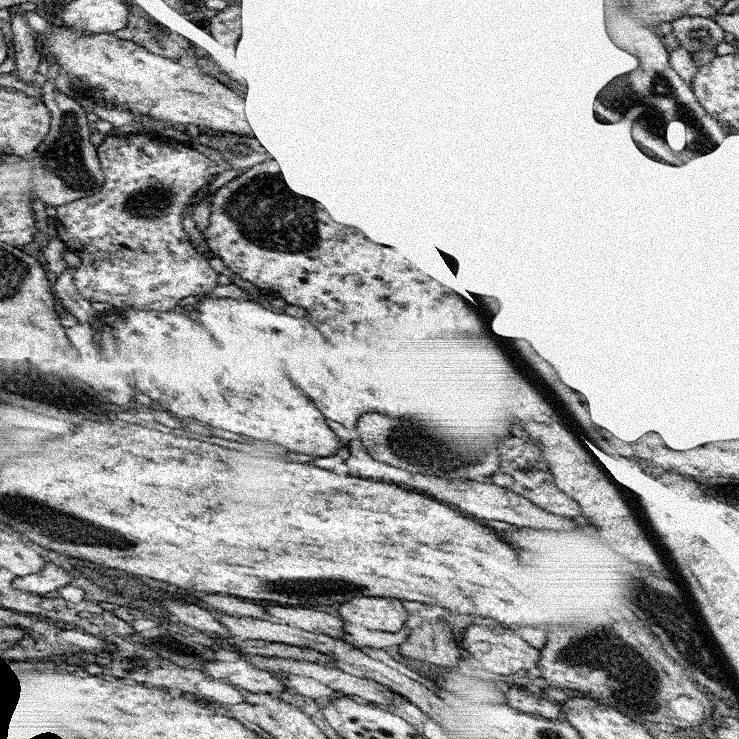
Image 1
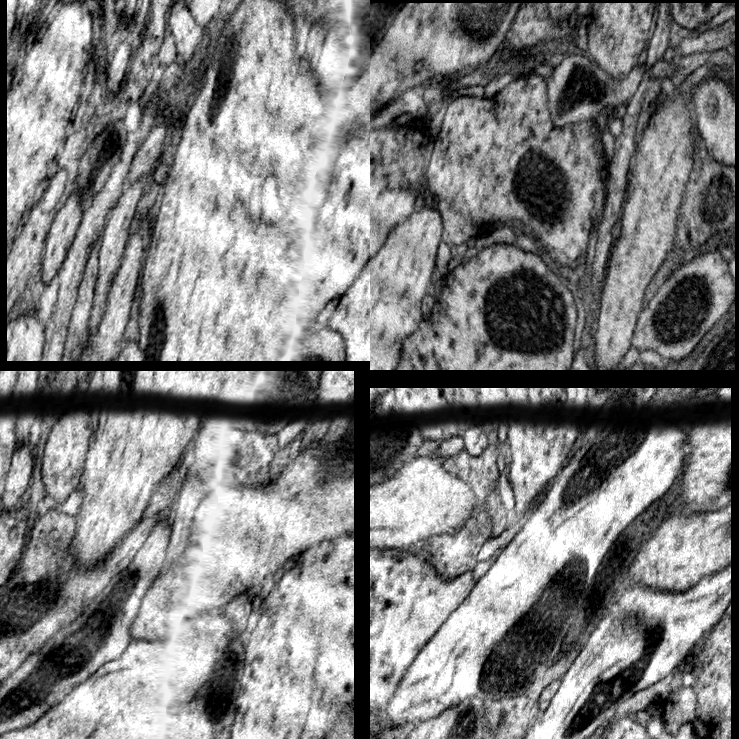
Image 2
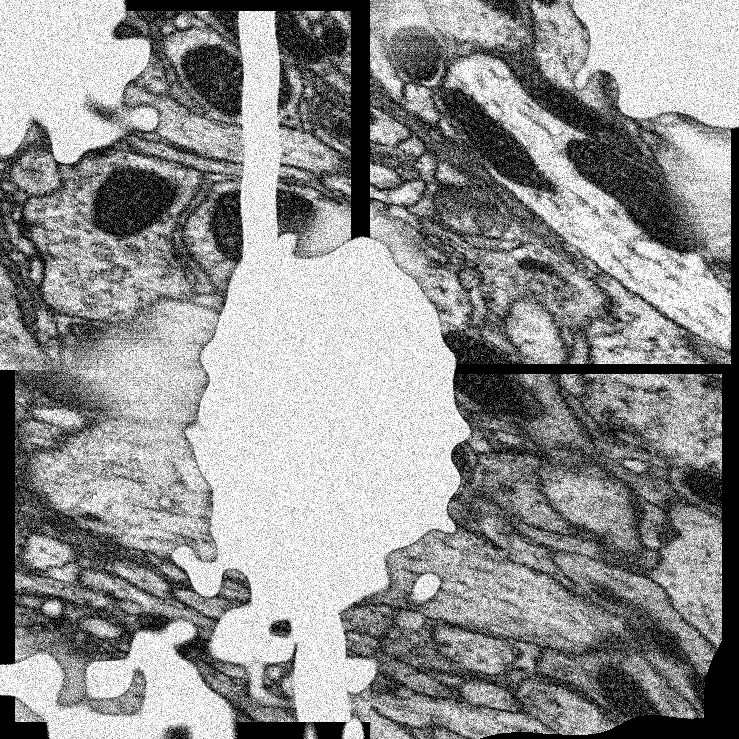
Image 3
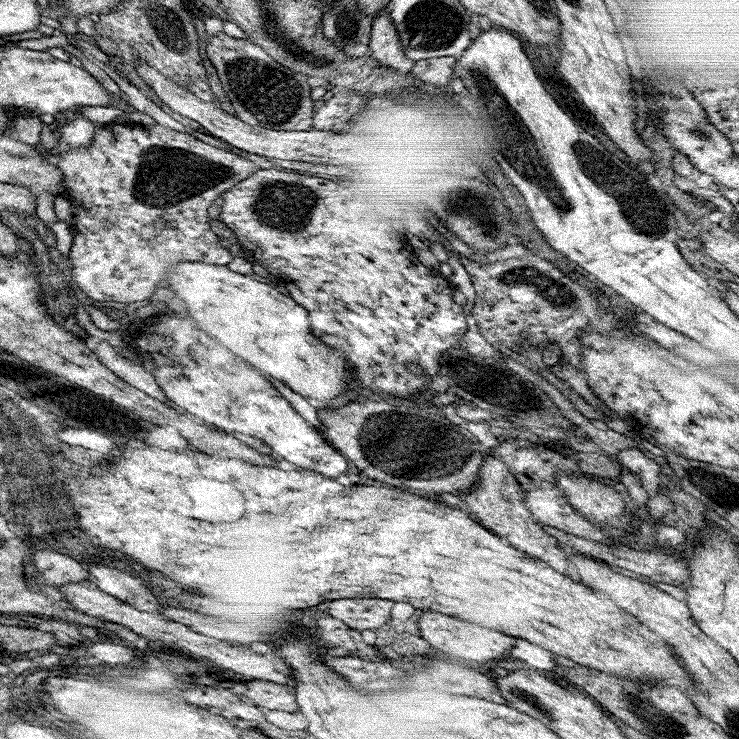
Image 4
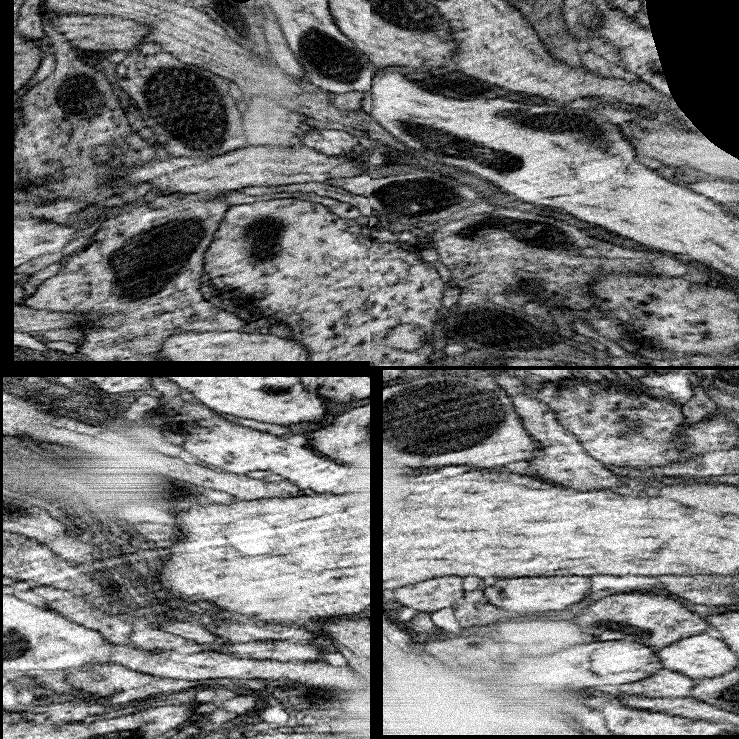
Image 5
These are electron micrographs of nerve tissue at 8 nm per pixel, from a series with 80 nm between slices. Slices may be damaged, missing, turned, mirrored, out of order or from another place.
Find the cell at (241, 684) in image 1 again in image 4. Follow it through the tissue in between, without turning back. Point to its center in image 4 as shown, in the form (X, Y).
(266, 695)

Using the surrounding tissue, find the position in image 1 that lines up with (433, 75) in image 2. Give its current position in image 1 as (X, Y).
(55, 317)

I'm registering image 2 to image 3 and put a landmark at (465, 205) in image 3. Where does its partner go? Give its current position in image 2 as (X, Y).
(537, 436)

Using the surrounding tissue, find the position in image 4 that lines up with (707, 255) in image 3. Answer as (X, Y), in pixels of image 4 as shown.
(684, 245)

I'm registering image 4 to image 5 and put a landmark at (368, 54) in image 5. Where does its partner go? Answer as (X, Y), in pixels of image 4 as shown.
(473, 15)

